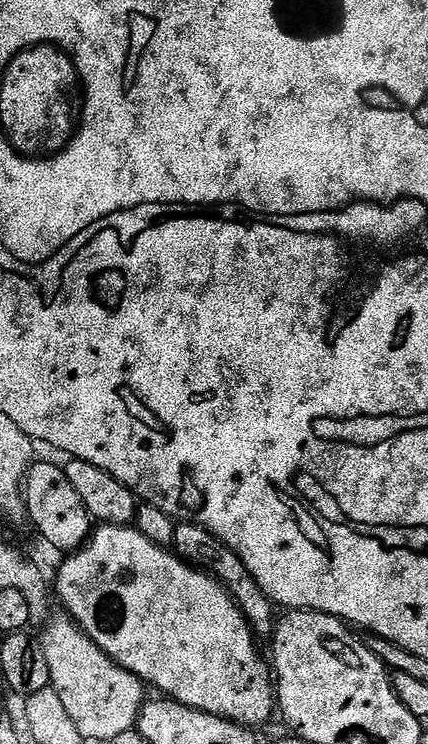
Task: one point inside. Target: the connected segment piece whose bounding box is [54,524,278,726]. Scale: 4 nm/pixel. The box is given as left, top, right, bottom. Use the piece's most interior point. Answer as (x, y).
(174, 626)

